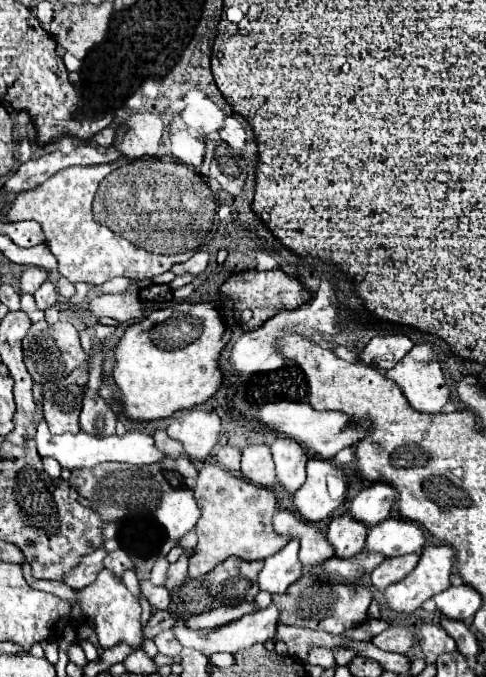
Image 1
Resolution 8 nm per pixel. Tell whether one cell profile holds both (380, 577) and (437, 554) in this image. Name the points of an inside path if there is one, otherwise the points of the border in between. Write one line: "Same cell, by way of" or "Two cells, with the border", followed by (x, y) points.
Two cells, with the border (383, 592), (390, 585), (405, 579), (414, 570), (414, 567), (416, 567), (420, 560), (420, 552)

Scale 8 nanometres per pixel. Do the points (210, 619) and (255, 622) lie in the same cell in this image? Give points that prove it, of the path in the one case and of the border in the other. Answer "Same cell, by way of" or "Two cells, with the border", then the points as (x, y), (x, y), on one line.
Two cells, with the border (183, 623), (186, 624), (186, 627), (195, 630), (218, 628), (232, 621), (237, 621), (250, 613), (259, 611)

